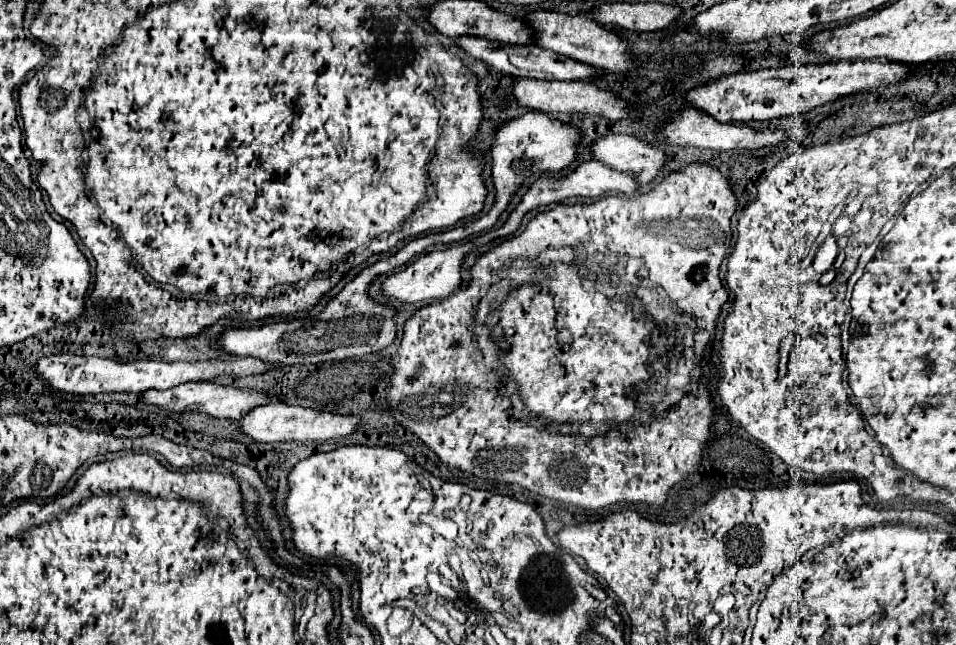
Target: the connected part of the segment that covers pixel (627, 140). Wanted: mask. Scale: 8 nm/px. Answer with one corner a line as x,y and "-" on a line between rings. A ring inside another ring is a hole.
609,134
593,144
593,160
599,160
615,170
631,170
641,184
653,182
669,156
655,144
635,136

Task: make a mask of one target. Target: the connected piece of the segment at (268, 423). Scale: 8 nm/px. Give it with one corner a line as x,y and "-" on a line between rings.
283,402
259,406
239,422
243,432
257,442
327,442
333,438
353,434
359,428
359,424
361,424
359,416
341,416
303,406
287,406

